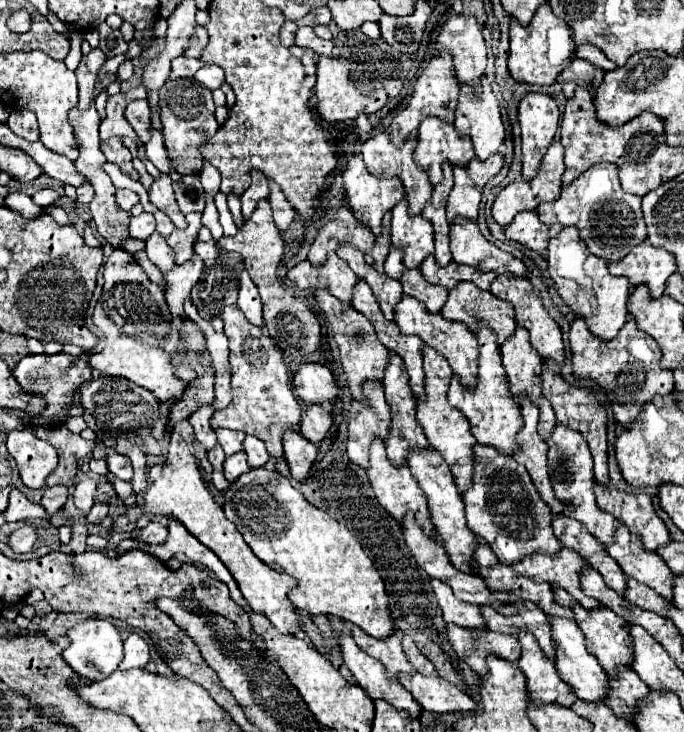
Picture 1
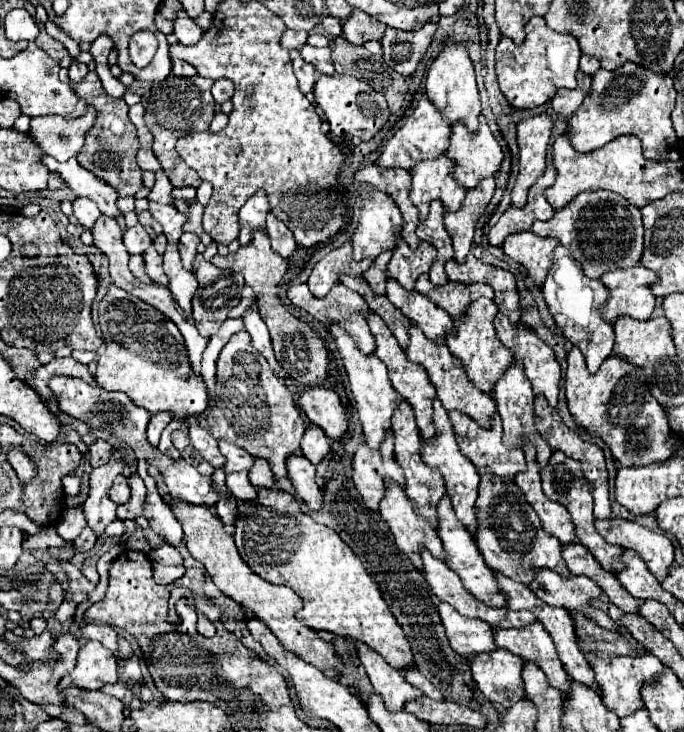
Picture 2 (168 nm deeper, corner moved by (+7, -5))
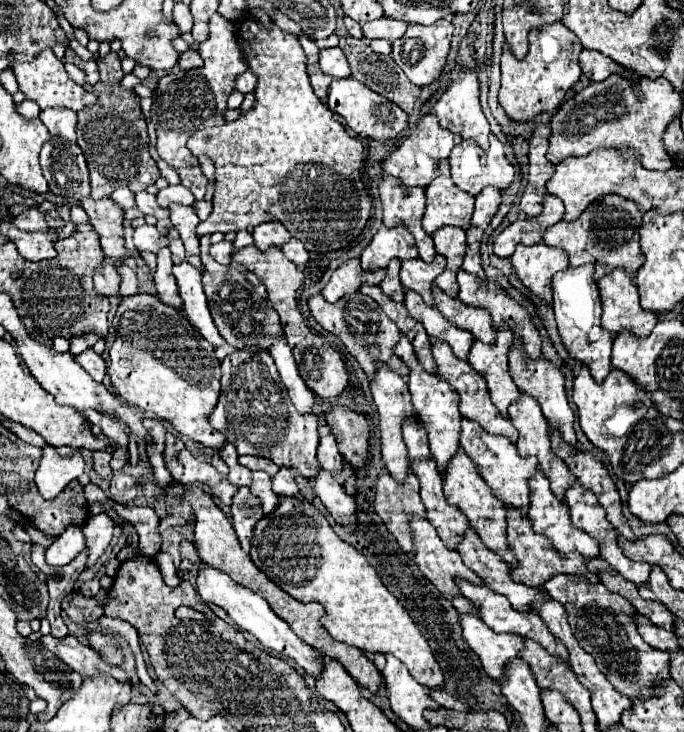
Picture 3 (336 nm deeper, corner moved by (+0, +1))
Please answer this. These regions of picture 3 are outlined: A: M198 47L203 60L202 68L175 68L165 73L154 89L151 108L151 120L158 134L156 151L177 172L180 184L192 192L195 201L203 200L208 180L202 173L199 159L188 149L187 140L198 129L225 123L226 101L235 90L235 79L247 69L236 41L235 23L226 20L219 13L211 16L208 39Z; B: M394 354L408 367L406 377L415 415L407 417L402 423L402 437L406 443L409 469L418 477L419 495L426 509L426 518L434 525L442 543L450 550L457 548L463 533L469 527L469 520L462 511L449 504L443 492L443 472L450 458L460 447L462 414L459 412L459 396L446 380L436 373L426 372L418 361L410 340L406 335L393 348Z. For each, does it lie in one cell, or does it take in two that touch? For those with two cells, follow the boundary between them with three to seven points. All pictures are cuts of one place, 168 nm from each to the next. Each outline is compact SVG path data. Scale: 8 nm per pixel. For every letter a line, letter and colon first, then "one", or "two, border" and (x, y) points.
A: one
B: two, border (415, 415), (425, 428), (430, 454), (442, 473)

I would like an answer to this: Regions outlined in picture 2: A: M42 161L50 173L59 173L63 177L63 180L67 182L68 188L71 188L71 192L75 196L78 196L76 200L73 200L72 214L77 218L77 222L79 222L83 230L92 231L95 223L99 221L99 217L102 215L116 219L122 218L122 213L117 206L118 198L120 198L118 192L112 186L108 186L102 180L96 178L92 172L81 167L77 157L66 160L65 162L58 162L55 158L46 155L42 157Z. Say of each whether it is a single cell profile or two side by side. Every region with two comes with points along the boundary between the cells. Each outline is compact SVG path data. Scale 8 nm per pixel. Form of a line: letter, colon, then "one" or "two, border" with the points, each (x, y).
A: two, border (78, 197), (86, 196), (90, 198), (101, 215)

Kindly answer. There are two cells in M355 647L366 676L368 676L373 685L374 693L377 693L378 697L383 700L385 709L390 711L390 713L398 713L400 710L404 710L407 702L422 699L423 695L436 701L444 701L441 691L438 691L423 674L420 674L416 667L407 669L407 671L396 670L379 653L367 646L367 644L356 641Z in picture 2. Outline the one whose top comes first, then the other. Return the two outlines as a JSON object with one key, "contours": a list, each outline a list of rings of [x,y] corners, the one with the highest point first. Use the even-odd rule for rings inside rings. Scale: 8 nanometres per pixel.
{"contours":[[[[355,642],[359,660],[366,676],[370,679],[374,693],[383,700],[385,709],[390,713],[404,710],[407,702],[422,699],[423,692],[411,686],[403,673],[390,666],[379,653],[367,644]]],[[[412,667],[412,669],[402,670],[403,677],[405,677],[405,680],[411,684],[411,686],[414,686],[415,688],[418,688],[423,692],[424,696],[427,696],[433,700],[436,701],[444,701],[443,694],[441,694],[441,691],[438,691],[438,689],[423,676],[423,674],[419,673],[419,670],[417,670],[416,667]]]]}

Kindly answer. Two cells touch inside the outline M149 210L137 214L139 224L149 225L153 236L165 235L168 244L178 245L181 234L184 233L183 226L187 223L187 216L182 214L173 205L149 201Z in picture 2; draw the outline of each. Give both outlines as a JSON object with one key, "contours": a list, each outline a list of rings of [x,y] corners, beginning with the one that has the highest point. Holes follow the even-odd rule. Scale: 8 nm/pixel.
{"contours":[[[[149,201],[149,212],[159,224],[161,224],[163,233],[168,240],[168,244],[178,245],[181,234],[184,233],[183,226],[187,223],[187,216],[182,214],[173,205]]],[[[144,210],[140,214],[137,214],[139,224],[142,224],[144,226],[149,225],[152,228],[153,236],[159,236],[161,233],[163,233],[161,224],[153,218],[151,212],[148,210]]]]}

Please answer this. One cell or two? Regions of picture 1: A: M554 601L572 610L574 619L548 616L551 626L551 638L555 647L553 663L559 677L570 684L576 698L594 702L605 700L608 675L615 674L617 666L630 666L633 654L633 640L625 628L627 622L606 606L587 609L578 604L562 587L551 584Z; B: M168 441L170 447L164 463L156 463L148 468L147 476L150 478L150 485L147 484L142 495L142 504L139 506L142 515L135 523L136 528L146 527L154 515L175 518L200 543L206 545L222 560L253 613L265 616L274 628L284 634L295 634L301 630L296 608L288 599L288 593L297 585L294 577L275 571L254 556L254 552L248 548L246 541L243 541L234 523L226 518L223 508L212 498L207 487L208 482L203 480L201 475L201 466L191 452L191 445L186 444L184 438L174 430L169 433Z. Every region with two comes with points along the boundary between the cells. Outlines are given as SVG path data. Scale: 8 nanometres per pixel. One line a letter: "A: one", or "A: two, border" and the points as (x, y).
A: two, border (574, 618), (584, 635), (585, 647), (607, 675)
B: one

